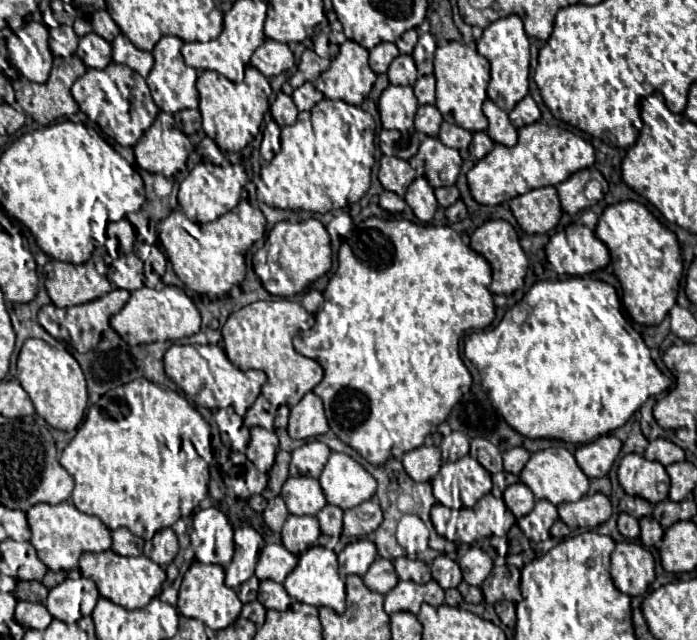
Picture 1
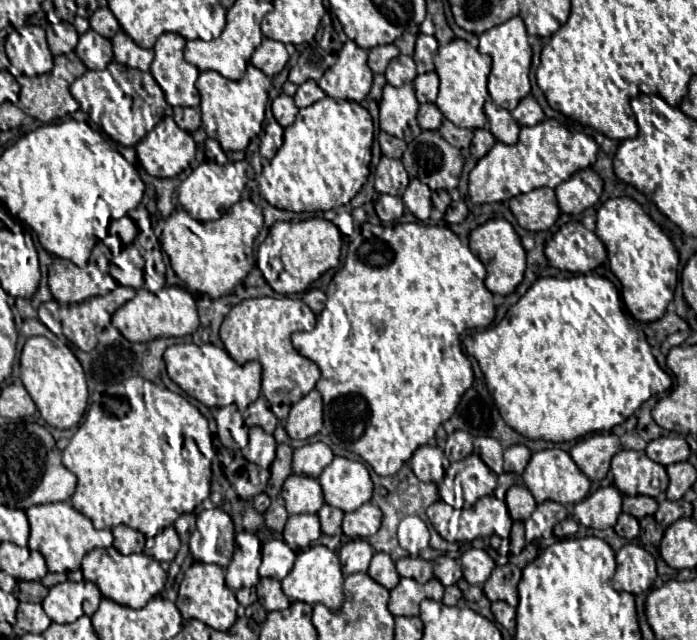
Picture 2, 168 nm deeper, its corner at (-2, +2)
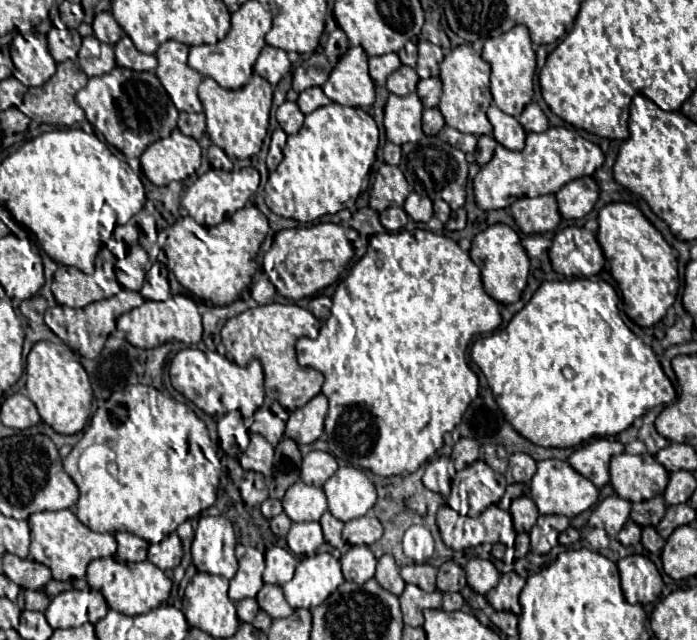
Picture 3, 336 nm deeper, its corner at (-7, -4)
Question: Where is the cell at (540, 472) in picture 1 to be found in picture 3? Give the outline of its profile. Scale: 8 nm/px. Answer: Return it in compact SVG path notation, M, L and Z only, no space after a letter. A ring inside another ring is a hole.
M545 459L537 463L537 473L531 481L531 499L535 501L537 509L541 515L565 515L565 517L575 517L595 505L599 497L597 487L585 479L581 473L577 473L567 461L561 459Z

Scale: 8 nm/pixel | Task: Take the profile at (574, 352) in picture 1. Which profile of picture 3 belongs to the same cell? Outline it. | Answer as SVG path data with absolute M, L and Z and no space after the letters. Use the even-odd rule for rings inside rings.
M603 280L545 281L503 331L479 337L473 343L471 359L487 377L505 419L531 443L575 447L591 437L617 435L649 409L670 405L677 399L675 387L663 373L653 349L623 323L617 303L617 291Z

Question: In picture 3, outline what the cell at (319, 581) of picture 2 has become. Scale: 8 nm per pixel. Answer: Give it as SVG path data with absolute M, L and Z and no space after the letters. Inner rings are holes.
M317 553L301 559L295 577L283 585L283 593L293 609L315 609L339 585L343 585L339 559L329 553Z

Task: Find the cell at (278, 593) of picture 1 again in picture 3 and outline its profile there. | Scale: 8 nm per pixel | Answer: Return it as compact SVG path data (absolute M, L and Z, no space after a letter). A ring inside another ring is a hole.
M263 585L263 589L257 593L257 603L273 619L289 617L293 613L293 607L285 601L283 589L279 585Z

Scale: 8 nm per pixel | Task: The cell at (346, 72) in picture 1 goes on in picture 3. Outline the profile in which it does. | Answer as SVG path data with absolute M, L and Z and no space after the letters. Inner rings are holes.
M351 47L331 71L327 83L323 85L325 95L349 107L367 109L375 103L375 83L367 71L367 55L361 47Z

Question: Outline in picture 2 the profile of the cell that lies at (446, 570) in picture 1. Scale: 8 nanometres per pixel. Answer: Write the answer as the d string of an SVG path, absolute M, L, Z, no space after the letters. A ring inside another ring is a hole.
M440 555L436 561L434 561L434 577L442 583L442 585L454 585L458 583L458 579L462 577L462 569L460 569L460 563L446 557L446 555Z

